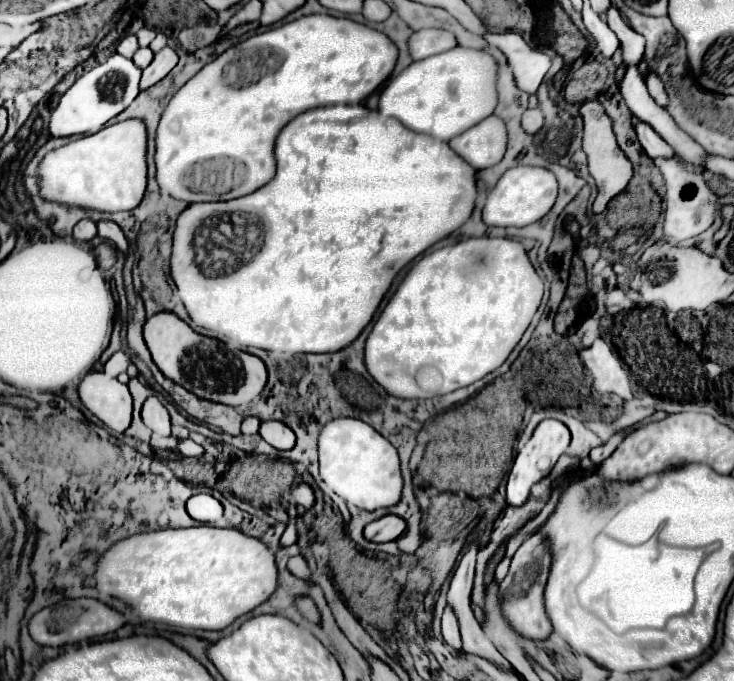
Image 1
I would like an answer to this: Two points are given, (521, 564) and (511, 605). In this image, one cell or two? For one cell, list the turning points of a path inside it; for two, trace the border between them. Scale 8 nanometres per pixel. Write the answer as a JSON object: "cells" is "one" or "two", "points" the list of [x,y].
{"cells":"one","points":[[517,585]]}

